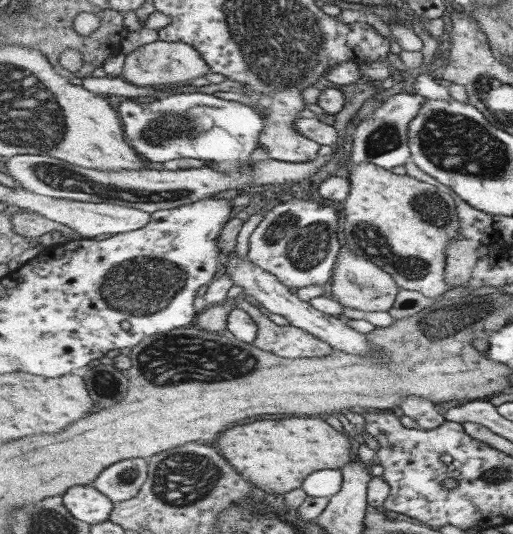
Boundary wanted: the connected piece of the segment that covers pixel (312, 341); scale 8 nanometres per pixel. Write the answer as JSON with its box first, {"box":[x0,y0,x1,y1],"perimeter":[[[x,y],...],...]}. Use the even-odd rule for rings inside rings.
{"box":[236,294,333,359],"perimeter":[[[243,294],[236,299],[236,307],[244,309],[259,326],[259,335],[253,341],[255,346],[289,359],[316,358],[333,353],[333,347],[309,331],[294,325],[277,325],[254,300]]]}

